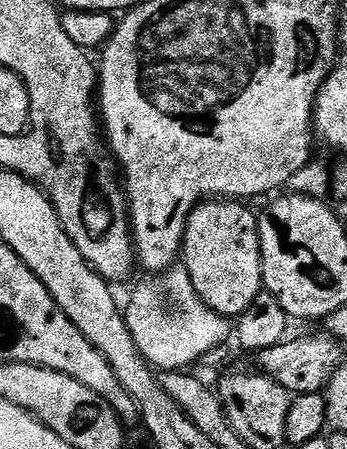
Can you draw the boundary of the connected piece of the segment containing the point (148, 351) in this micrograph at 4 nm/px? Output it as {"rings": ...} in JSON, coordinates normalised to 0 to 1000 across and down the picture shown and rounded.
{"rings":[[[504,590],[487,601],[476,606],[464,615],[467,630],[409,630],[398,641],[386,648],[386,659],[375,666],[375,677],[360,677],[357,699],[363,704],[363,722],[369,724],[369,733],[380,742],[380,755],[392,759],[392,768],[403,777],[403,786],[412,795],[421,797],[421,806],[432,811],[435,817],[452,822],[458,829],[464,826],[522,826],[527,822],[556,820],[556,808],[568,811],[579,804],[594,788],[599,788],[611,780],[622,780],[637,775],[643,766],[651,762],[648,755],[669,746],[669,719],[660,708],[648,702],[628,702],[617,690],[591,675],[582,664],[565,653],[565,644],[553,635],[553,626],[548,624],[548,610],[536,604],[533,592]]]}

